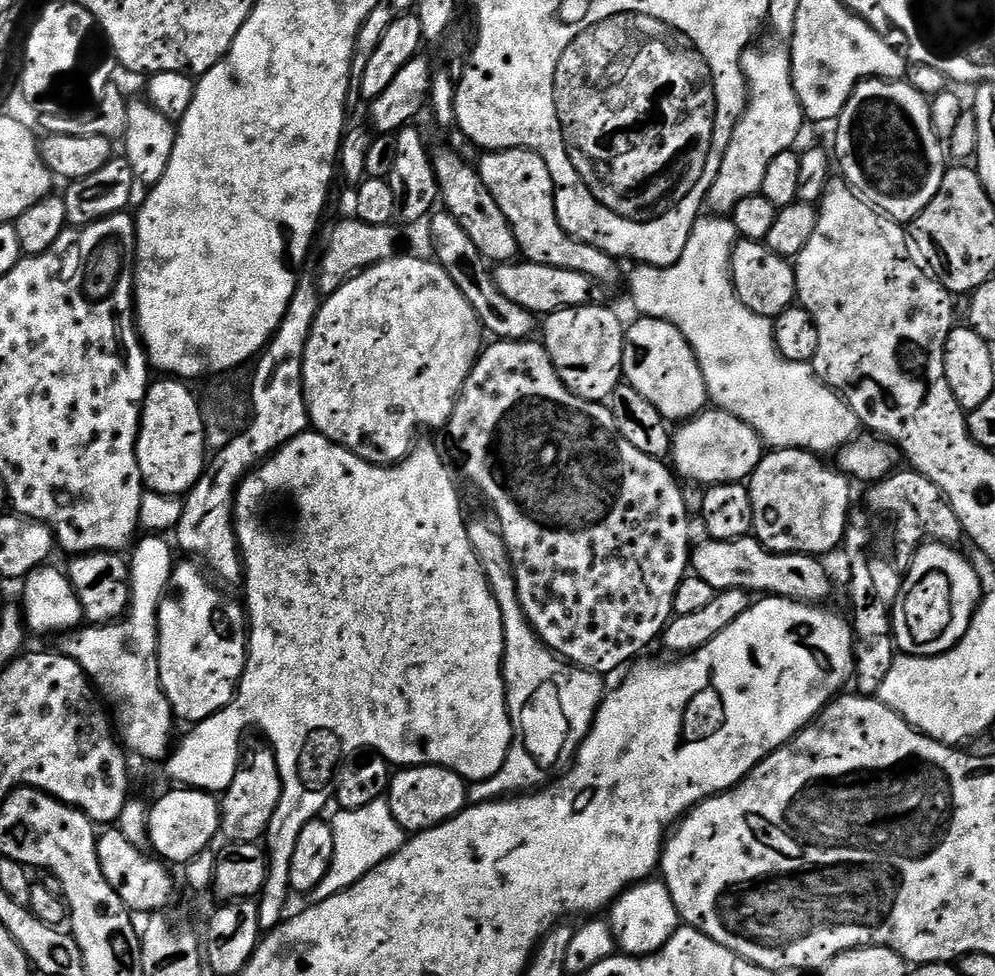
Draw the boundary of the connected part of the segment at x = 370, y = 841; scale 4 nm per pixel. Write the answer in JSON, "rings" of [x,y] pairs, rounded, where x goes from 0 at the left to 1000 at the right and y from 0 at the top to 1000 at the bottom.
{"rings":[[[383,818],[364,826],[360,830],[351,828],[339,831],[332,843],[336,850],[336,879],[332,883],[332,891],[328,891],[328,900],[320,904],[320,908],[312,915],[315,923],[327,922],[344,912],[348,912],[356,904],[360,904],[376,887],[392,879],[404,868],[408,853],[396,838],[389,819]]]}

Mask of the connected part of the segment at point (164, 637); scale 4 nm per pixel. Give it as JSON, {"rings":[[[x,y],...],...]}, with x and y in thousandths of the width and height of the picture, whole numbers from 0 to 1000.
{"rings":[[[178,577],[174,581],[173,593],[169,595],[167,610],[161,617],[160,681],[163,707],[173,723],[174,735],[178,739],[190,738],[188,741],[196,744],[236,715],[249,677],[250,642],[246,620],[238,612],[237,616],[235,612],[220,607],[225,605],[210,593],[200,577],[189,577],[193,578]]]}

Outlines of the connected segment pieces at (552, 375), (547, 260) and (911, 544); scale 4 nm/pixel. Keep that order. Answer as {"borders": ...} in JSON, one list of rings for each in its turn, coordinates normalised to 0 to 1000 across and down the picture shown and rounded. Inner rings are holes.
{"borders":[[[[535,346],[505,348],[491,351],[483,360],[474,381],[464,395],[462,407],[458,410],[454,427],[448,435],[448,444],[450,443],[455,457],[462,462],[462,467],[466,470],[466,484],[470,487],[471,494],[486,507],[487,514],[494,519],[494,525],[498,528],[497,536],[513,564],[525,625],[535,638],[535,643],[542,650],[543,657],[572,680],[594,689],[612,691],[611,689],[619,689],[623,683],[626,685],[632,678],[638,677],[646,669],[643,667],[658,656],[660,659],[667,644],[671,642],[671,636],[677,630],[677,609],[681,609],[685,592],[693,586],[693,571],[697,560],[696,534],[691,529],[685,512],[684,493],[677,487],[676,481],[664,468],[645,465],[645,461],[633,457],[633,453],[625,449],[617,432],[617,424],[613,424],[610,413],[581,408],[581,404],[574,402],[559,382],[557,371],[547,358],[546,351],[539,349],[538,352],[537,349]]],[[[511,152],[507,156],[487,155],[480,167],[480,175],[488,195],[505,211],[505,219],[513,227],[517,242],[528,267],[552,270],[565,277],[581,277],[608,293],[624,290],[624,272],[620,263],[609,260],[597,252],[587,250],[569,240],[559,218],[559,192],[553,182],[553,174],[541,157],[532,152]]],[[[902,482],[887,492],[879,493],[872,504],[871,519],[877,526],[885,525],[888,529],[896,532],[896,545],[901,548],[901,575],[898,581],[902,587],[912,587],[917,578],[917,571],[920,570],[926,557],[937,554],[946,557],[964,558],[970,552],[969,540],[963,535],[963,527],[955,518],[955,514],[931,490],[920,482]],[[880,524],[880,525],[879,525]]]]}

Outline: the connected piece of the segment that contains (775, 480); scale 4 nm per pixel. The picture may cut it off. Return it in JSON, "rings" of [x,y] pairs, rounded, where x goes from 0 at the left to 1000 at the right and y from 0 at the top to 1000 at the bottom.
{"rings":[[[809,459],[769,462],[750,493],[758,523],[756,545],[767,561],[786,568],[806,566],[810,570],[828,572],[831,566],[847,558],[857,524],[858,496],[839,474],[831,475],[828,471],[831,470]]]}

